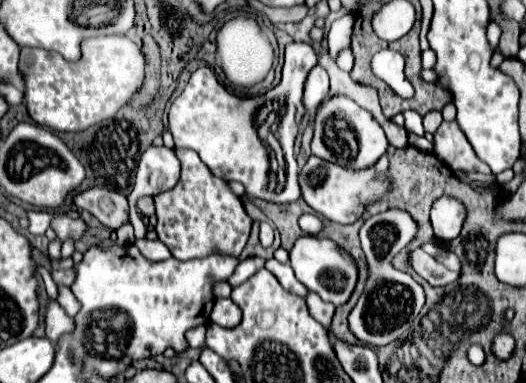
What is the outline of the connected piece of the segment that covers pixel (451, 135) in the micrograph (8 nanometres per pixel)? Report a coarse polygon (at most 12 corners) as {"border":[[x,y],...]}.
{"border":[[456,121],[436,129],[434,155],[452,171],[490,175]]}

